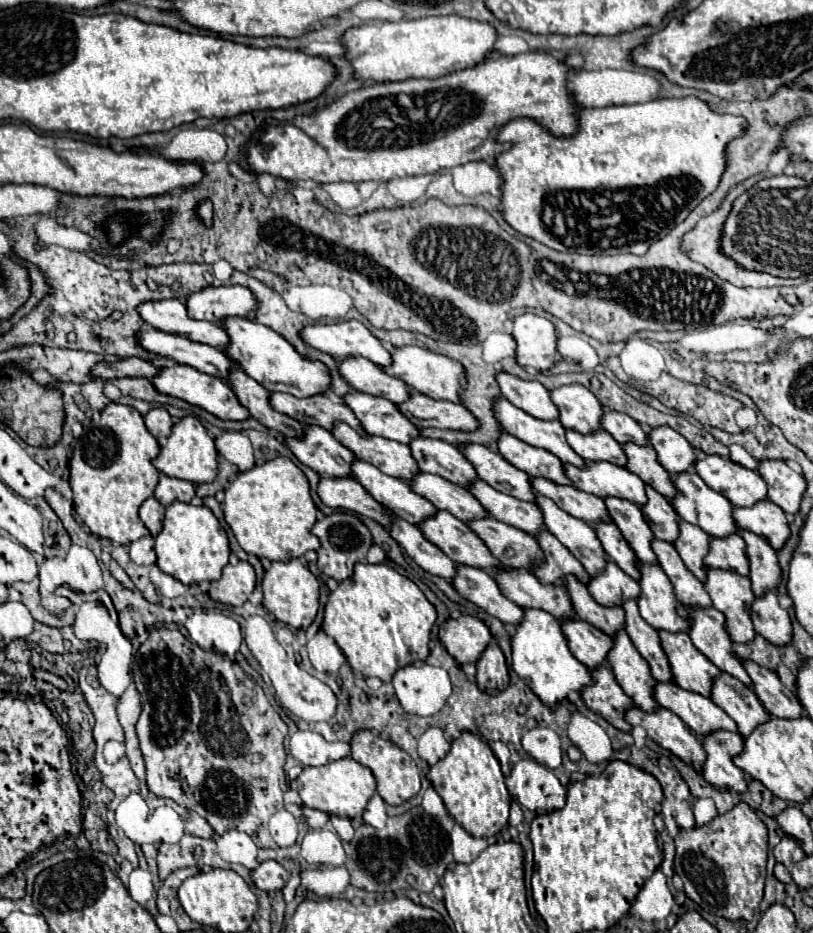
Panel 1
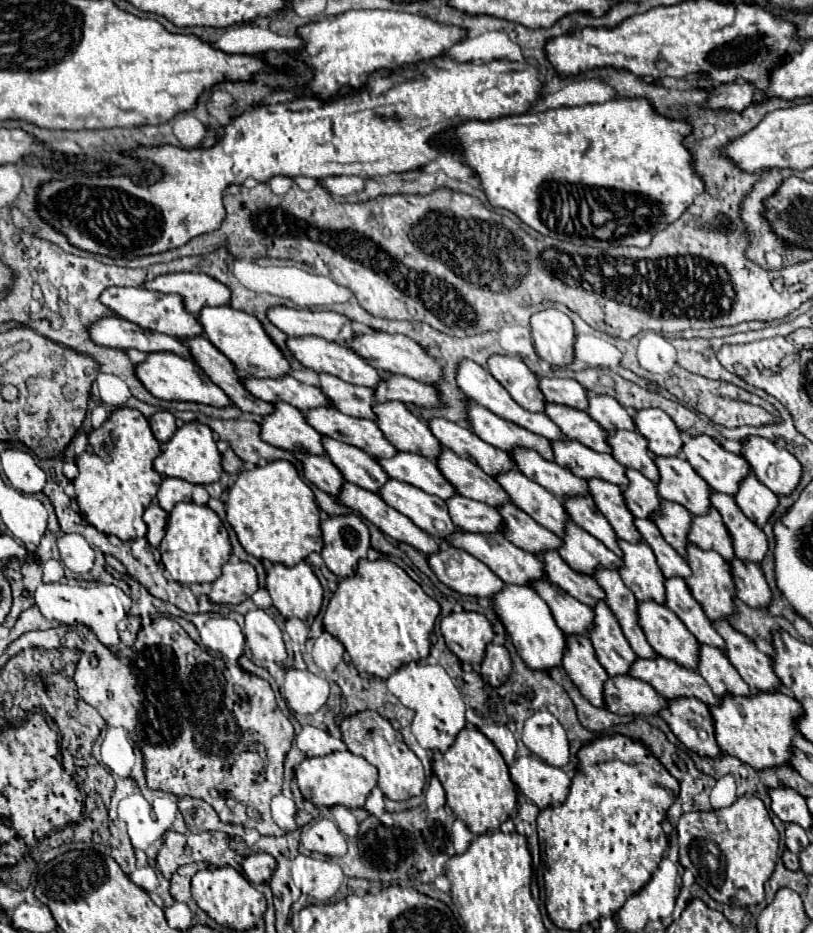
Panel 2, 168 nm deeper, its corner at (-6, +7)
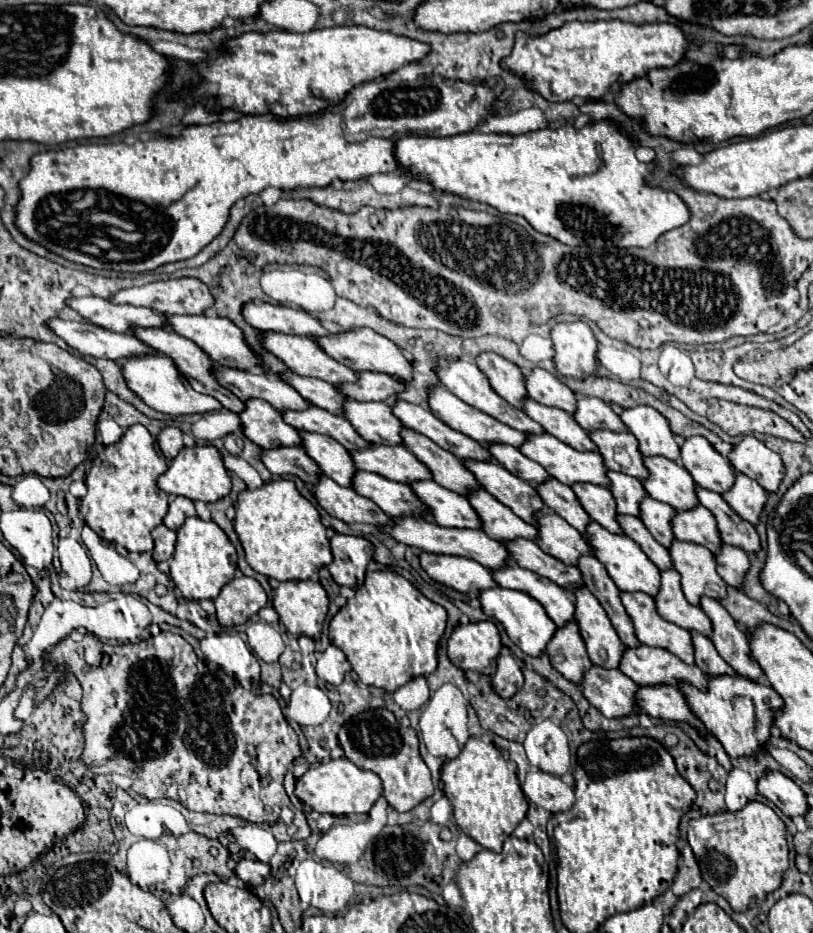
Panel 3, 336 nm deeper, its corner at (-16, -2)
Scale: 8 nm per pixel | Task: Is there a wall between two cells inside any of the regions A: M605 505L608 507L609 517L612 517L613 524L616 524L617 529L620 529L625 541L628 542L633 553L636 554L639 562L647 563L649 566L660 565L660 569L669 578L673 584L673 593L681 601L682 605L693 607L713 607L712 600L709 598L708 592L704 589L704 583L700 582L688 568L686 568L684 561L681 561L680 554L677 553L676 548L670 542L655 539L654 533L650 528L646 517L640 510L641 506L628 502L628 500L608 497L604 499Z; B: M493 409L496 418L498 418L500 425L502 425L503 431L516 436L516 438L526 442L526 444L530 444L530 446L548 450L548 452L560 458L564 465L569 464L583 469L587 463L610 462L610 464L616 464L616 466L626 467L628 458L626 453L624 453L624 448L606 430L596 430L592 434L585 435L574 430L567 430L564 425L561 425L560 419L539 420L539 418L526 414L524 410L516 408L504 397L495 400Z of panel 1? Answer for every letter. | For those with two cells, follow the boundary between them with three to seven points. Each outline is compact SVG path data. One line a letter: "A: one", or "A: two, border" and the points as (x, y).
A: two, border (654, 538), (651, 541), (651, 549), (658, 563)
B: two, border (567, 430), (565, 432), (567, 443), (586, 463)

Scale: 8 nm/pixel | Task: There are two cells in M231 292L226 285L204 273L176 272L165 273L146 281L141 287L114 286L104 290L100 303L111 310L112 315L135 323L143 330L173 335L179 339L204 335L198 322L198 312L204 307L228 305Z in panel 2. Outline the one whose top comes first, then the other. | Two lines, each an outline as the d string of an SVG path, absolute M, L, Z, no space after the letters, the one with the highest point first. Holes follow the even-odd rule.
M165 273L141 285L145 289L182 297L184 307L197 316L204 307L228 305L231 292L226 285L204 273Z
M114 286L104 290L100 297L100 303L111 310L112 315L135 323L143 330L156 331L165 335L173 335L179 339L193 338L196 335L204 335L202 325L197 316L192 315L184 307L182 297L179 295L166 294L161 291L145 289L142 286Z

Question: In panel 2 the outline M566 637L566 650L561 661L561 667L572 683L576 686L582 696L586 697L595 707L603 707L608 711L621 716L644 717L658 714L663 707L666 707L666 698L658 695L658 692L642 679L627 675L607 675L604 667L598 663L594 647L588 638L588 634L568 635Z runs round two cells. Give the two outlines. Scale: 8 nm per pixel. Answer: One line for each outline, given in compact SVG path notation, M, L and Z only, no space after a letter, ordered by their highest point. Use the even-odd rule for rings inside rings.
M565 634L565 637L566 650L564 650L561 667L580 690L582 696L586 697L595 707L603 707L602 687L609 675L598 663L588 634Z
M627 675L608 676L603 689L603 708L621 716L644 717L658 714L666 707L666 698L642 679Z

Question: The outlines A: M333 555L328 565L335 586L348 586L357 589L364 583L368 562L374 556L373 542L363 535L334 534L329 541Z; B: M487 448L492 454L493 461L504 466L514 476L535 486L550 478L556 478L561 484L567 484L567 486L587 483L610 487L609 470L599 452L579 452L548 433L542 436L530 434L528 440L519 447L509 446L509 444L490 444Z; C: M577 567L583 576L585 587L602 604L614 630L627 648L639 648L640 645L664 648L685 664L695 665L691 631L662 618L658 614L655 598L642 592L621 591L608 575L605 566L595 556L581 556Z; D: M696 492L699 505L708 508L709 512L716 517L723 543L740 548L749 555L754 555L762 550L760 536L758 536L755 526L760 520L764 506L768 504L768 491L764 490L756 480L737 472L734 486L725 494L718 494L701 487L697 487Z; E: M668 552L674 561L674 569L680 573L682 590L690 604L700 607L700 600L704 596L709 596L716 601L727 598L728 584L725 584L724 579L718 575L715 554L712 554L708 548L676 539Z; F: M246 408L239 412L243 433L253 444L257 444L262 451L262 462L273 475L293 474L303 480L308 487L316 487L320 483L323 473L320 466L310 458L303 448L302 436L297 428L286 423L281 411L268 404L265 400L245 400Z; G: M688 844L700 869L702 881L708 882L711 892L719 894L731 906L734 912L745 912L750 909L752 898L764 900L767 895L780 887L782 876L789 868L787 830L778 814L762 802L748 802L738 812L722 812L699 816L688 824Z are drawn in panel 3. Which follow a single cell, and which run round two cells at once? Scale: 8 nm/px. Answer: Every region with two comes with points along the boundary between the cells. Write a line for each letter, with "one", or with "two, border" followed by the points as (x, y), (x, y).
A: one
B: two, border (518, 449), (537, 461), (552, 477)
C: two, border (621, 591), (621, 604), (633, 624), (635, 637), (641, 644)
D: two, border (721, 494), (723, 499), (739, 515), (754, 526)
E: one
F: two, border (302, 447), (281, 446), (263, 450)
G: one

